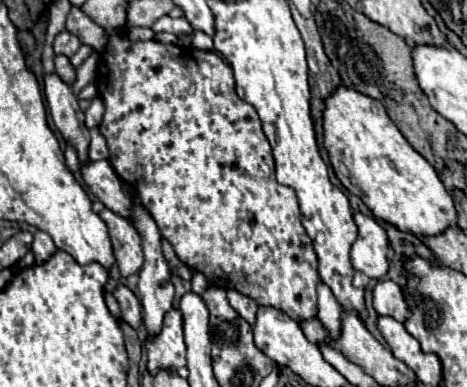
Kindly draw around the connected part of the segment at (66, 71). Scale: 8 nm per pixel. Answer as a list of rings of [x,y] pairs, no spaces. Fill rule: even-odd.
[[[55,56],[55,72],[57,72],[63,80],[67,80],[69,84],[73,84],[73,80],[75,80],[75,68],[67,62],[67,58]]]

